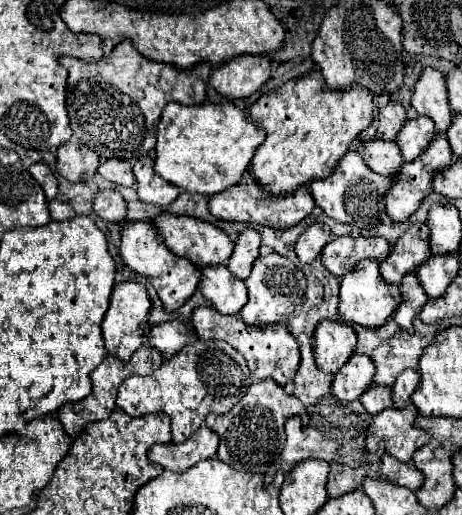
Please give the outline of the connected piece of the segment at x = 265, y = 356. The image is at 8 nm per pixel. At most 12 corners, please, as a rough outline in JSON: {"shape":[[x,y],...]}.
{"shape":[[198,307],[200,339],[242,353],[256,379],[284,387],[300,349],[286,325],[252,327],[238,315]]}

